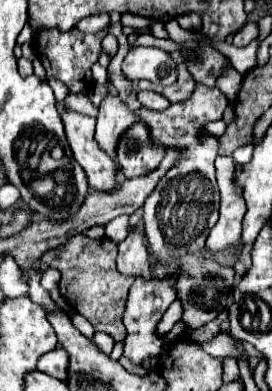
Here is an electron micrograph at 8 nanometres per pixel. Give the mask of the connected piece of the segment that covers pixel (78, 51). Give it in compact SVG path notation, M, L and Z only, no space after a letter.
M50 28L50 30L42 30L34 36L34 46L36 46L38 58L42 60L42 66L46 68L46 76L54 76L54 78L62 80L74 94L86 92L92 86L90 68L94 62L98 62L100 54L102 54L100 42L102 42L102 38L98 34L84 34L78 30L60 32L56 28Z

